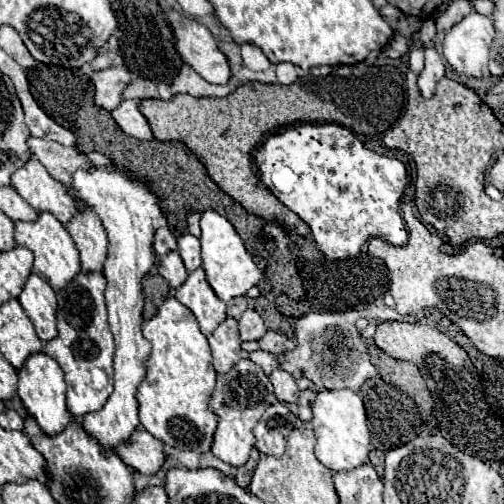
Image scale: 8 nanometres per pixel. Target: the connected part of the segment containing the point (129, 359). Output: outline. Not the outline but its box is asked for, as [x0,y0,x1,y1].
[71,165,163,451]

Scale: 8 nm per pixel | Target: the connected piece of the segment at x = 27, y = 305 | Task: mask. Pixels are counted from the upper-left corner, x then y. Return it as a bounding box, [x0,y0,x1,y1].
[19,273,57,341]

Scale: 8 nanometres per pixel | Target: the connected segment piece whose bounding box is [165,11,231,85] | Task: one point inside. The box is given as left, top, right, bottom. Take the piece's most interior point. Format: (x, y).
(194, 41)

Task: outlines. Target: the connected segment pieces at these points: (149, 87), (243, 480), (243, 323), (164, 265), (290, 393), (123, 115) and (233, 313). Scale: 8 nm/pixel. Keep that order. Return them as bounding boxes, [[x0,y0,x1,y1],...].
[[123,79,159,99],[235,447,259,487],[239,309,267,341],[159,251,189,289],[269,369,299,403],[111,101,153,141],[227,297,249,319]]

